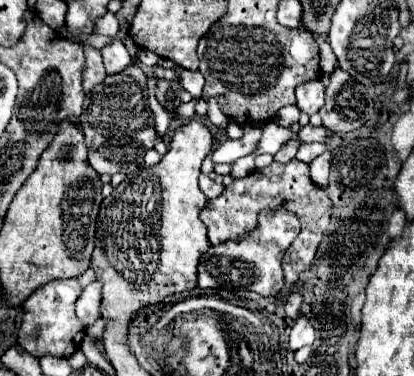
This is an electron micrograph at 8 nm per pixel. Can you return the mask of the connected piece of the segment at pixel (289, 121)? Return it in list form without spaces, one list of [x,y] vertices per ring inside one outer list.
[[[286,106],[284,110],[278,112],[278,116],[276,116],[274,122],[280,124],[280,126],[284,126],[284,128],[290,128],[294,122],[298,122],[298,118],[300,118],[298,106]]]

